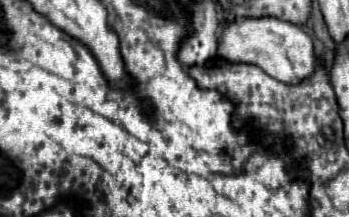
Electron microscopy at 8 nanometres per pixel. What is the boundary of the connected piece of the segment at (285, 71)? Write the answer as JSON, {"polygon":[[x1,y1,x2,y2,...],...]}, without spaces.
{"polygon":[[275,17,231,21,219,37,217,53,219,53,219,57,223,57,231,63,257,65,269,77,273,77,281,83,289,83,289,85,297,85,303,79,311,77,319,65,315,51,313,51,313,39,301,27,275,19]]}

